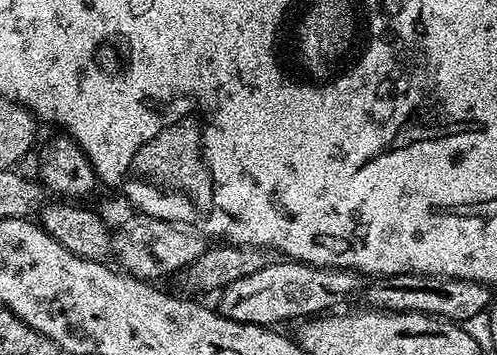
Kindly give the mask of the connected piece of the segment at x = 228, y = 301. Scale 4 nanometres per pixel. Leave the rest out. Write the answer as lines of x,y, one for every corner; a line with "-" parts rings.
278,259
274,264
261,268
253,275
247,275
237,282
229,283
218,294
219,305
217,311
222,317
233,319
237,323
246,325
262,325
264,327
279,327
282,321
295,321
310,319
320,315
330,314
338,310
350,297
355,297
364,292
364,274
355,269
326,269
316,265
307,265
304,261
293,261
290,259

